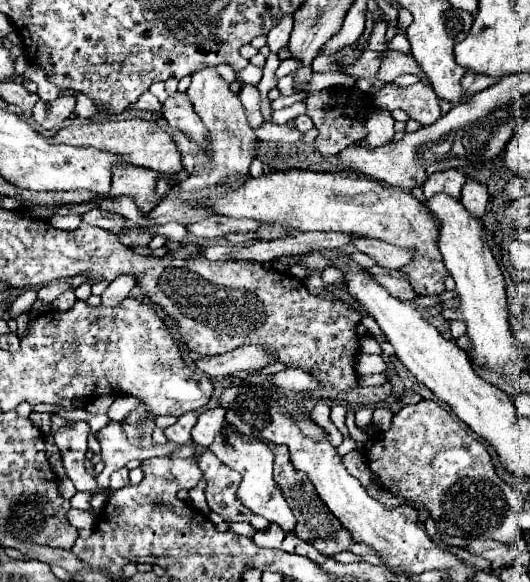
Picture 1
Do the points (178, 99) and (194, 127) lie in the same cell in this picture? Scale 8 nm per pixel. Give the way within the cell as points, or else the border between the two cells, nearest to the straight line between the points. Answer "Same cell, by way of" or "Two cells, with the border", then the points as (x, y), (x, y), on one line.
Same cell, by way of (187, 110)

